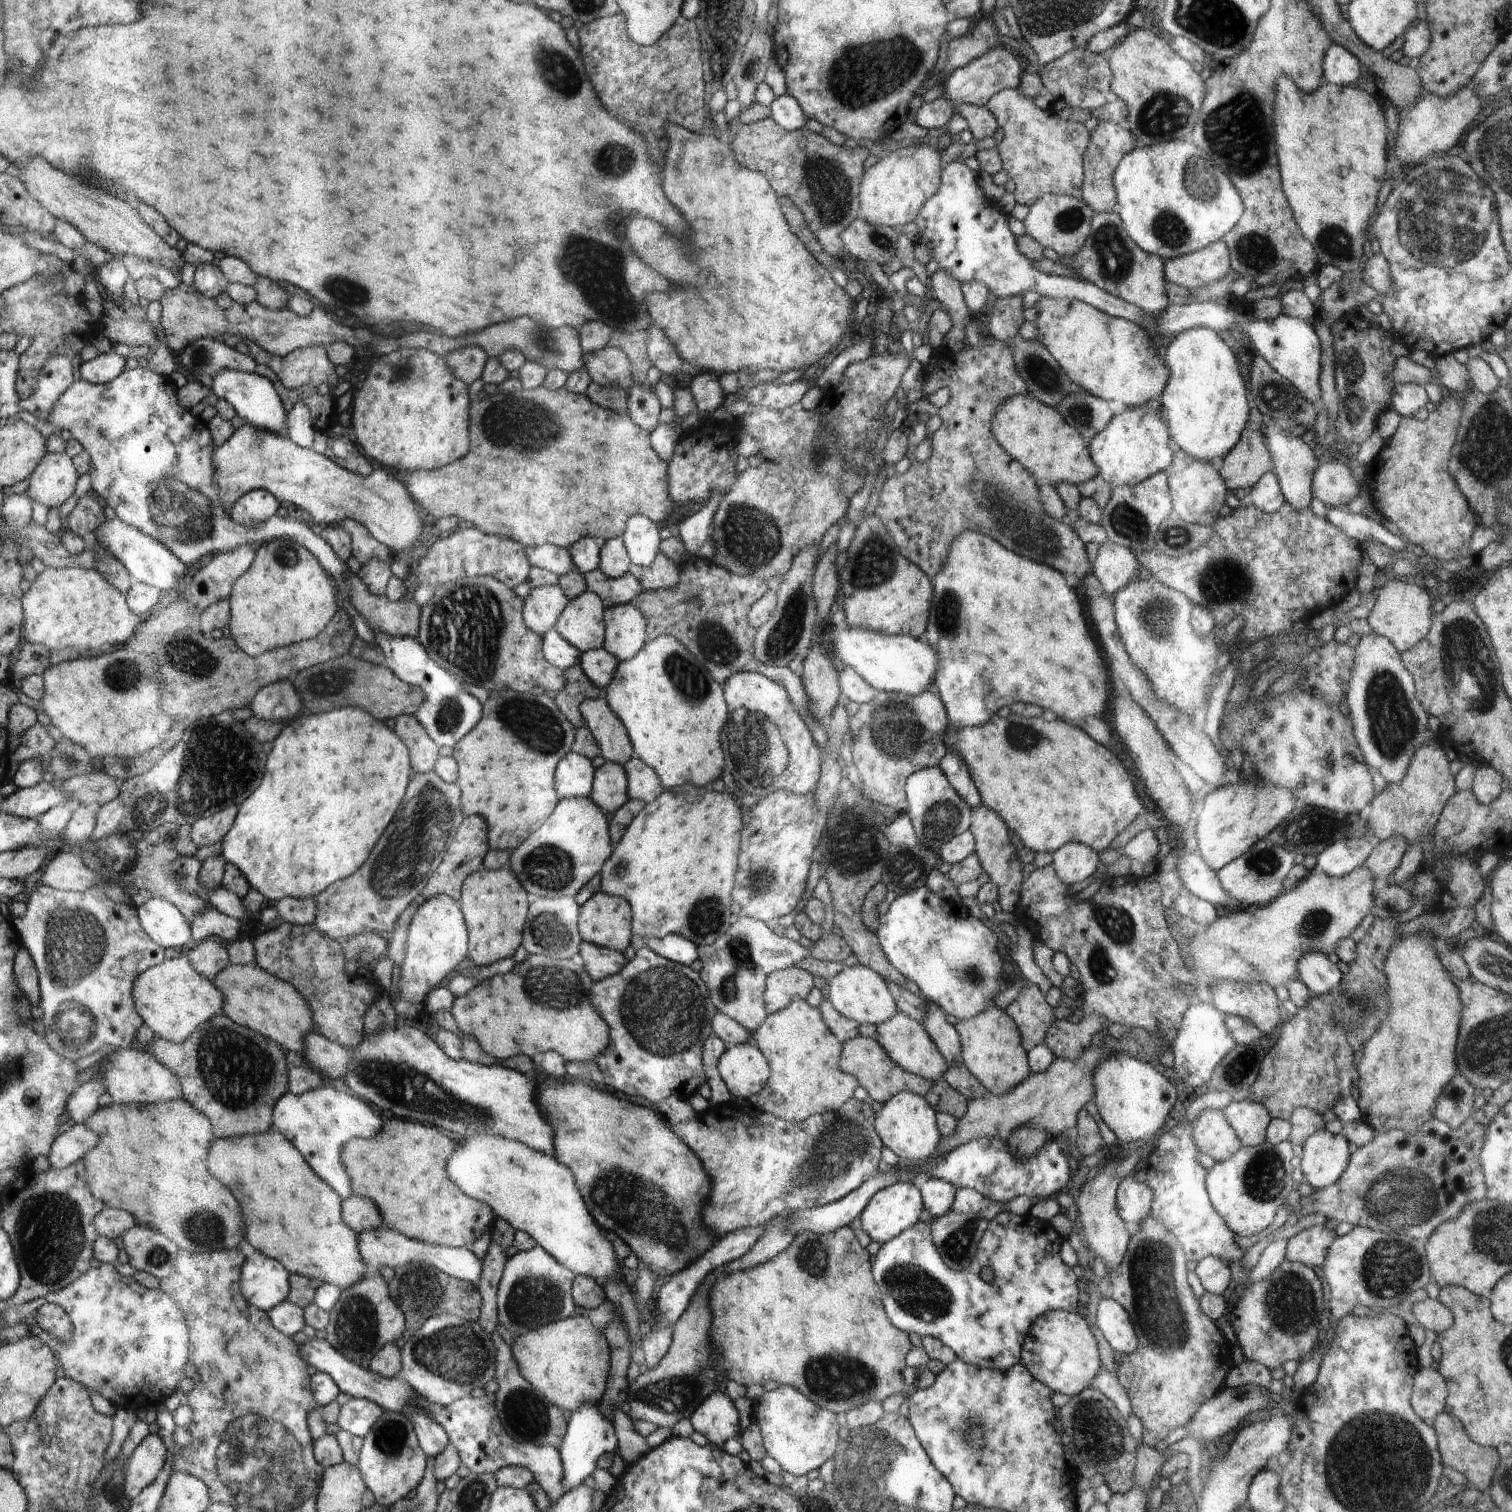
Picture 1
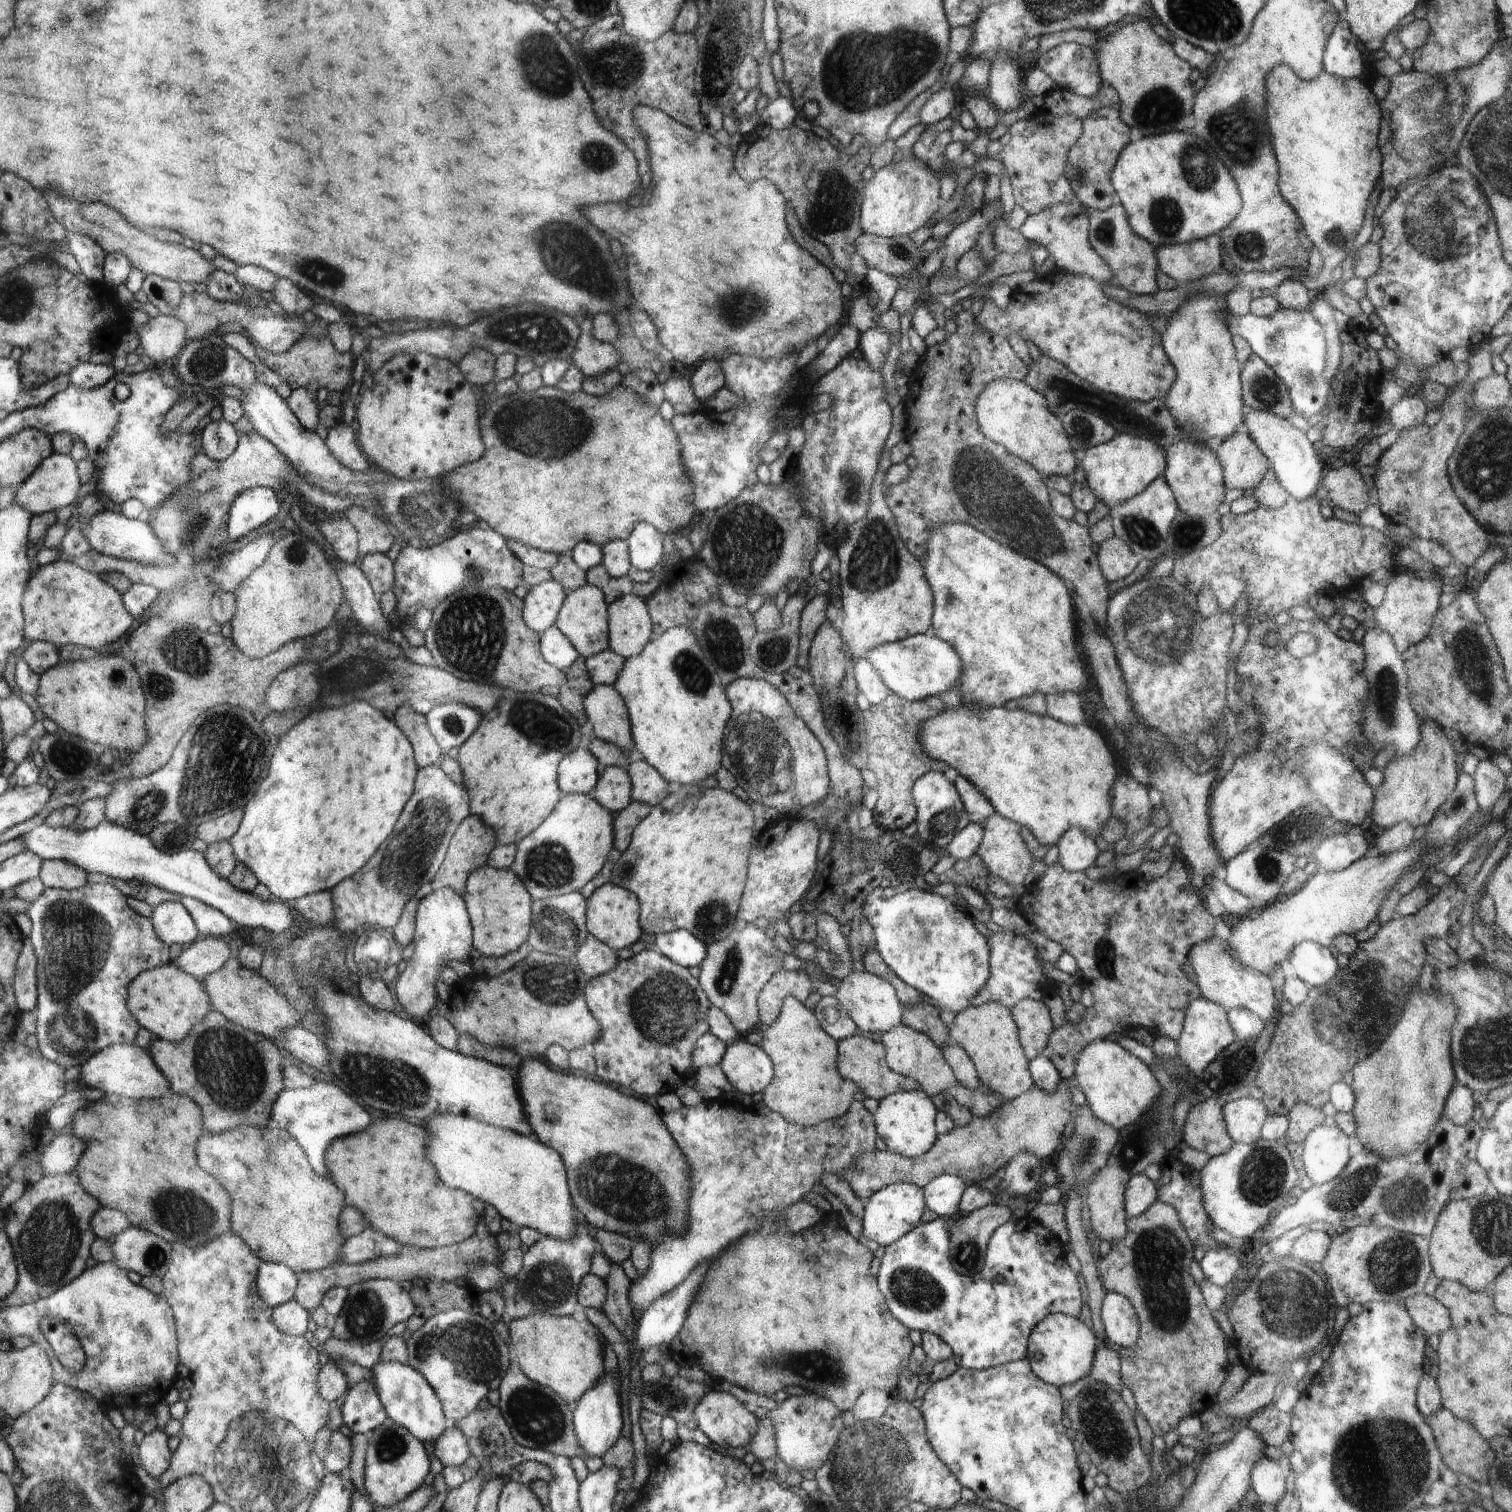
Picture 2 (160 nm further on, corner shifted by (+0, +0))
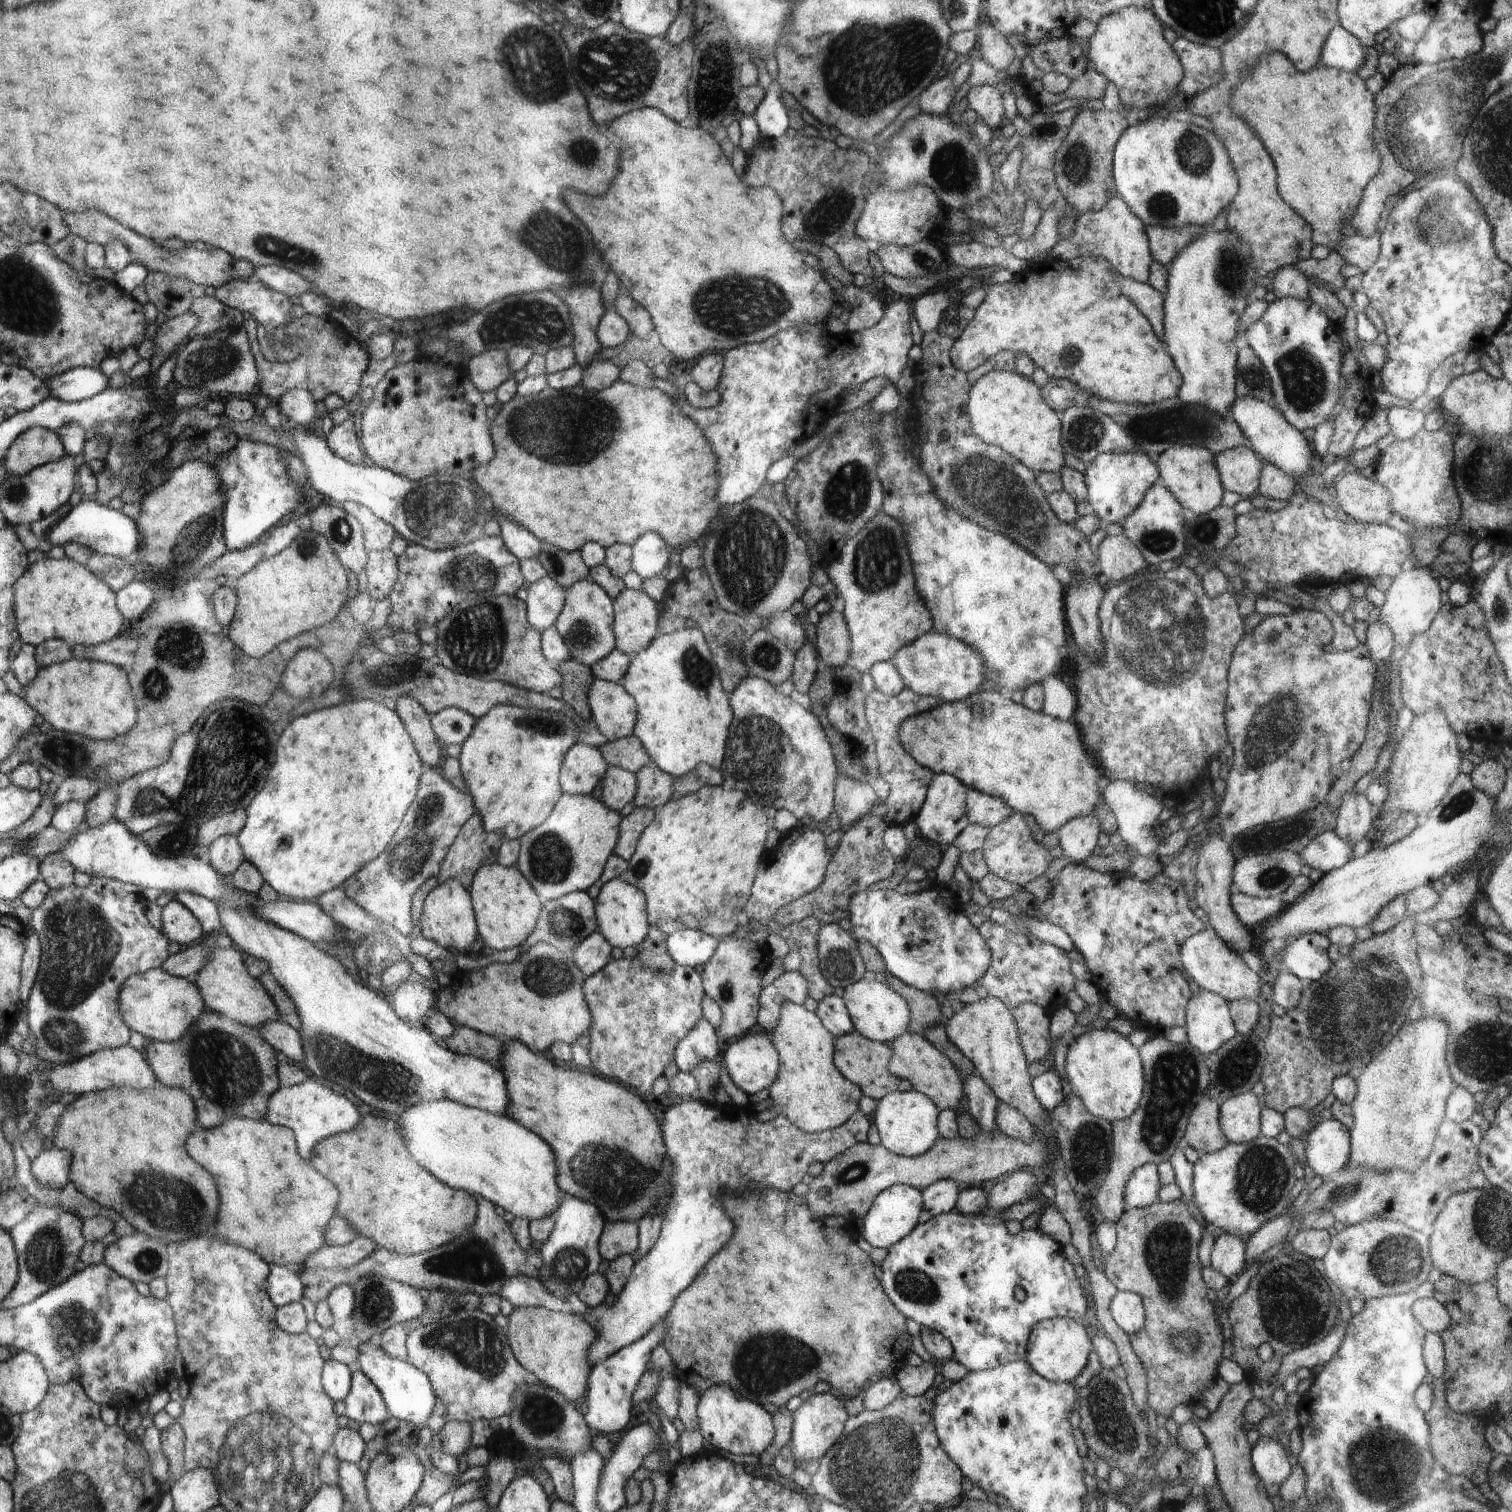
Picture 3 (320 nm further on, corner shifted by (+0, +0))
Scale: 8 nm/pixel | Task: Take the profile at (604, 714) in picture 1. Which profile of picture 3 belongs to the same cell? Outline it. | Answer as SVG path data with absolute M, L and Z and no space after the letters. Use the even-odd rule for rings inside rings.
M594 678L590 705L591 716L608 741L634 734L637 706L622 684Z

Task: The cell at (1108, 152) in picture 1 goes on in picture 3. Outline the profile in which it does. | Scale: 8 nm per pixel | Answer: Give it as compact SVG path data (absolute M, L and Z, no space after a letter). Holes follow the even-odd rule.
M1080 109L1067 128L1054 159L1057 187L1067 200L1067 206L1078 214L1099 211L1113 196L1118 194L1112 176L1113 152L1118 139L1129 127L1126 117L1107 109Z

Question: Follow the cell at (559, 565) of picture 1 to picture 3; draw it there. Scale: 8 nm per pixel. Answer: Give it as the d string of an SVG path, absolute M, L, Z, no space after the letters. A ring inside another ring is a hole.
M500 516L500 530L502 530L502 540L507 545L507 549L521 561L524 559L536 559L540 552L540 540L524 530L524 526L518 526L518 522Z

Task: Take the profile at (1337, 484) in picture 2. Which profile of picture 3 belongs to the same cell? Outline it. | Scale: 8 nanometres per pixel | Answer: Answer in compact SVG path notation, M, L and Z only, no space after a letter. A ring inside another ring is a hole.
M1347 468L1334 483L1336 501L1354 521L1387 524L1393 514L1389 496L1380 483Z

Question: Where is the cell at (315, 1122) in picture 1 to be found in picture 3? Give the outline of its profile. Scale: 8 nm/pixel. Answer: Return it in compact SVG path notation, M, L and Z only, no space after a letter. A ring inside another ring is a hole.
M311 1075L303 1083L280 1087L271 1098L272 1104L268 1104L268 1122L288 1126L292 1128L292 1132L296 1132L296 1140L300 1140L300 1156L304 1156L304 1160L310 1158L310 1152L318 1140L338 1132L352 1130L360 1120L358 1110L348 1098L320 1086L318 1082L314 1082Z

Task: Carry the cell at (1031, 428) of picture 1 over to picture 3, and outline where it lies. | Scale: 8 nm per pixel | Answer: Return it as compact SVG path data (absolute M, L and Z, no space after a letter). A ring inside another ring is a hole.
M1016 371L987 372L971 388L967 412L976 435L990 446L1003 448L1029 469L1058 473L1065 465L1060 413L1046 404L1036 384Z

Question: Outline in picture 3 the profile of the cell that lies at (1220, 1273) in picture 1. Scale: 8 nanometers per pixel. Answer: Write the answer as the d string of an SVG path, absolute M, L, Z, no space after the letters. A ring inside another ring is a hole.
M1222 1232L1214 1243L1210 1266L1230 1280L1237 1278L1246 1266L1245 1243L1238 1235Z

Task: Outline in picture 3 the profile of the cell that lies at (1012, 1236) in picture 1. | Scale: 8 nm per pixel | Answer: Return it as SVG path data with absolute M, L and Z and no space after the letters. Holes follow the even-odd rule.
M984 1211L977 1215L967 1215L960 1212L949 1212L933 1216L927 1222L920 1223L910 1235L900 1240L894 1247L890 1247L881 1266L881 1279L883 1280L884 1290L904 1316L915 1320L922 1328L931 1328L943 1334L953 1346L954 1360L963 1364L969 1371L983 1371L999 1367L1001 1364L1024 1359L1030 1331L1042 1319L1068 1317L1076 1322L1082 1322L1084 1314L1088 1310L1088 1302L1078 1281L1079 1278L1074 1273L1073 1264L1070 1264L1064 1256L1063 1247L1039 1228L1036 1230L1022 1229L1018 1234L1010 1234L1000 1213Z

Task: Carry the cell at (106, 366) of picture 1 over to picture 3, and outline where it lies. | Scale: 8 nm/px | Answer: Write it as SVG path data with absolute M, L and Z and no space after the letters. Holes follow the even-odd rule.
M74 367L71 371L48 379L50 397L68 403L92 398L108 387L108 377L100 370L90 367Z

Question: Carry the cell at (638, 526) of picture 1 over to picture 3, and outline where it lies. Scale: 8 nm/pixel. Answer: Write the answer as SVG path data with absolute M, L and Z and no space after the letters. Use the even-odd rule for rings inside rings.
M646 532L632 546L631 570L636 571L642 579L654 578L669 566L670 548L654 532Z

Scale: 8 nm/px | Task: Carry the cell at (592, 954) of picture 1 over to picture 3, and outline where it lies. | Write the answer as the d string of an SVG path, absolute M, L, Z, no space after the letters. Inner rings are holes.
M596 930L573 948L572 958L576 966L583 971L583 976L587 978L607 966L612 947L607 937L600 930Z

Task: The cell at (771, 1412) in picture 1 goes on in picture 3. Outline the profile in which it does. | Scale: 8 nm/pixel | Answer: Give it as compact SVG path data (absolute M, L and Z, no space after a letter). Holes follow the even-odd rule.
M820 1390L811 1395L808 1400L793 1412L793 1427L791 1432L791 1449L795 1459L802 1463L810 1462L822 1456L834 1447L844 1432L844 1418L848 1420L848 1412L844 1414L844 1406L838 1398L834 1398L831 1390Z

